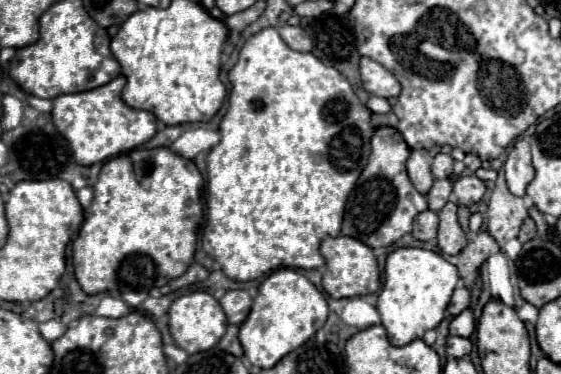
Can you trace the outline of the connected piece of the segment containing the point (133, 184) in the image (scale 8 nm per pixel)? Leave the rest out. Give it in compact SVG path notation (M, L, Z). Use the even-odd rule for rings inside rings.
M155 147L155 149L135 149L129 151L125 157L113 157L109 159L99 173L99 179L95 183L95 197L89 209L85 209L85 221L81 225L81 231L77 235L77 239L73 241L73 267L75 267L75 277L81 285L81 289L89 295L97 295L103 291L119 291L123 287L129 287L133 291L149 291L153 287L163 287L167 285L171 279L183 275L187 271L187 267L193 261L195 255L195 247L197 247L197 229L203 221L203 197L201 197L201 189L203 189L203 177L199 173L199 169L195 167L195 163L191 159L185 159L181 155L177 155L175 151L171 151L169 147Z

